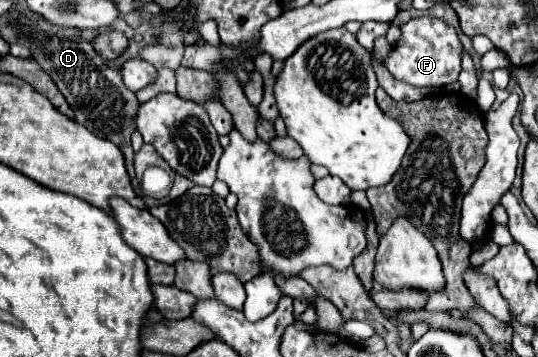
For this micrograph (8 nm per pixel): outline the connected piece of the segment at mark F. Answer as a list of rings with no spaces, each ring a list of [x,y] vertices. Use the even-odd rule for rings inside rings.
[[[434,17],[410,19],[402,25],[402,39],[386,59],[386,69],[394,79],[414,87],[444,87],[458,79],[462,63],[462,43],[456,29]]]

